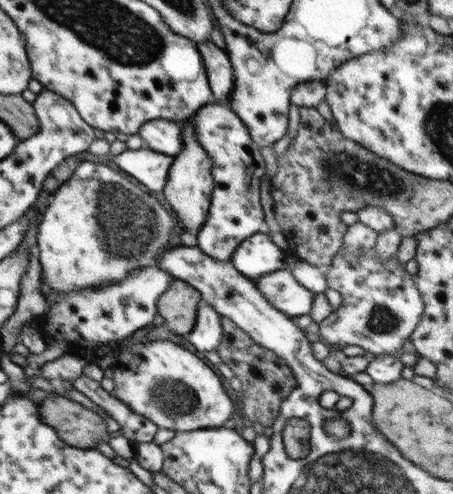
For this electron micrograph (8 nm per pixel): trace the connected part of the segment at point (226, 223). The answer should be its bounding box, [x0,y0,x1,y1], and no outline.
[193,103,265,262]

